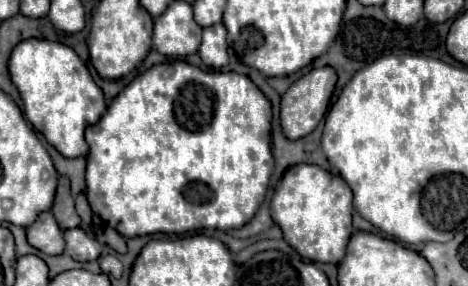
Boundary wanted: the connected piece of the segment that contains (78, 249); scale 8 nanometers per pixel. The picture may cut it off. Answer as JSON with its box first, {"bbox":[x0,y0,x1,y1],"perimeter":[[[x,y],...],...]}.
{"bbox":[64,227,102,263],"perimeter":[[[80,227],[64,231],[64,239],[66,239],[66,253],[74,261],[82,261],[82,263],[96,261],[102,253],[102,245],[96,239],[90,239]]]}

